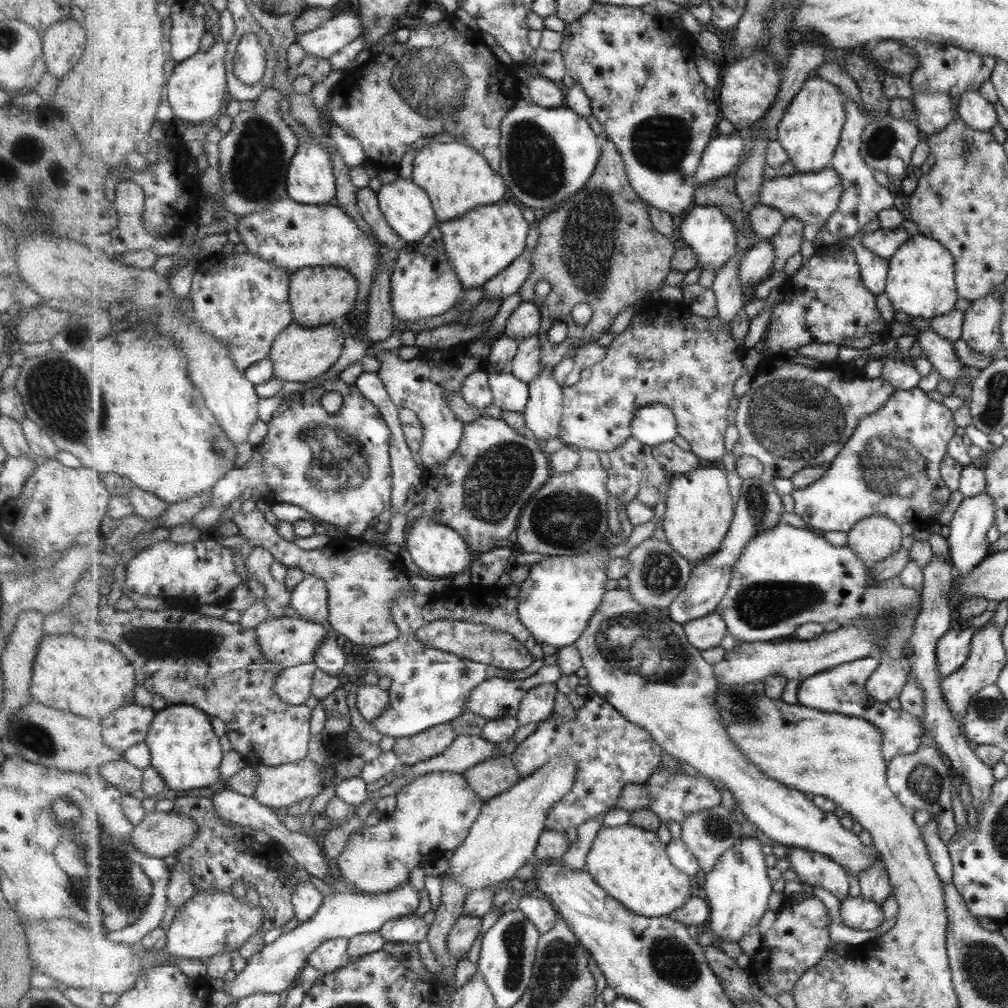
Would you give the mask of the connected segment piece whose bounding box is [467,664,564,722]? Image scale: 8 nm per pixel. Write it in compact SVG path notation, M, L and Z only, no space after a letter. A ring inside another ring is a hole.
M542 666L537 674L525 680L507 680L500 676L482 682L469 699L467 699L467 711L475 712L483 716L488 722L517 717L525 696L536 686L543 684L556 684L564 674L560 666Z

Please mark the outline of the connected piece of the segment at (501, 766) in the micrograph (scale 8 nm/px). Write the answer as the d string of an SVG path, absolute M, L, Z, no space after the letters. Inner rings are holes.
M498 756L481 762L464 773L470 787L486 802L508 791L521 780L521 772L511 756Z

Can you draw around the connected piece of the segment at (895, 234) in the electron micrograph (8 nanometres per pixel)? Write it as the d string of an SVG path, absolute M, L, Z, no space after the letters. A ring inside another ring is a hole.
M899 227L894 229L878 229L875 232L867 232L861 235L861 242L865 248L889 262L893 259L893 254L896 254L896 251L908 239L909 234Z

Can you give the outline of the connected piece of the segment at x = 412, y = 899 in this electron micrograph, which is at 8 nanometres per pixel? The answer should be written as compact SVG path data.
M405 883L399 889L388 893L376 893L376 895L335 892L324 897L321 908L311 920L300 923L294 929L282 933L272 943L266 944L263 949L248 959L246 966L235 980L227 984L220 981L218 986L232 996L231 1004L259 993L285 996L299 980L301 972L308 965L308 958L325 941L336 938L351 940L362 934L375 933L387 922L413 915L419 910L419 906L421 906L421 892L411 883Z

